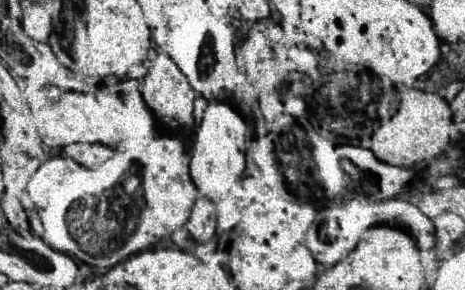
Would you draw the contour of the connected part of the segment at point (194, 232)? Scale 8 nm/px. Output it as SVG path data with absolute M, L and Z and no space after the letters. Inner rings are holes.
M197 198L191 216L185 224L185 232L197 244L207 244L215 236L215 214L217 208L205 198Z

